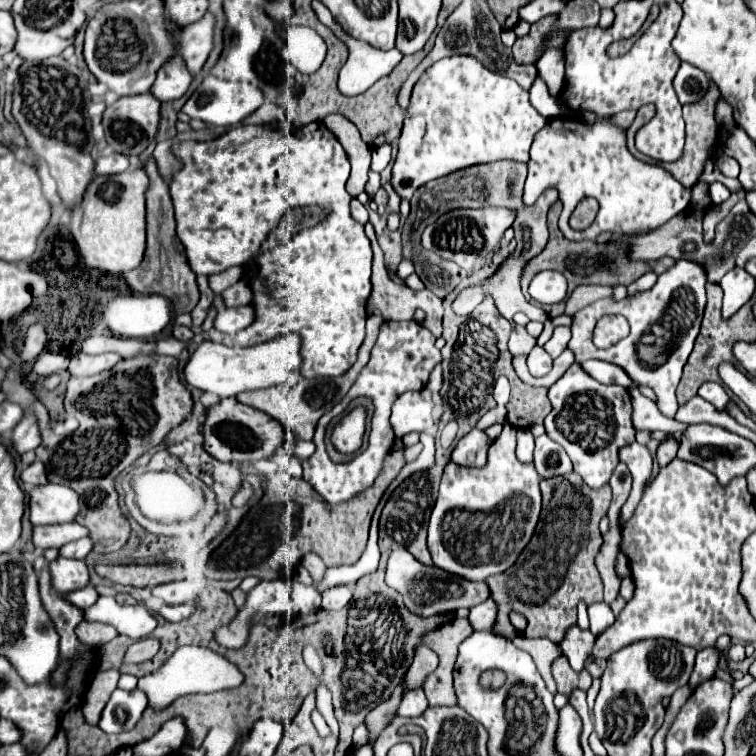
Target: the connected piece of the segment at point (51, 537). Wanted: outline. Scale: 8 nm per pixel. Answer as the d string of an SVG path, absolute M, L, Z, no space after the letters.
M64 523L64 525L48 525L48 527L34 527L34 545L42 549L50 547L62 547L70 541L78 541L82 537L88 537L90 531L80 523Z

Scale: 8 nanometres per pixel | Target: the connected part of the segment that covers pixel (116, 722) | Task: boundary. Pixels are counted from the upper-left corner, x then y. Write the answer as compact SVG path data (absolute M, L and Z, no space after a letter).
M114 689L110 701L106 703L100 715L98 727L104 733L130 731L142 717L146 705L148 705L148 697L140 689L134 689L134 691Z

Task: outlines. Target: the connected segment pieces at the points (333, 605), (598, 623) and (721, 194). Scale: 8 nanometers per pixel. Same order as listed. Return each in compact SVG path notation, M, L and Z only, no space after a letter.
M338 585L332 589L326 589L322 593L322 607L324 609L342 609L348 605L348 601L352 599L352 585Z
M594 603L588 607L588 615L590 615L590 631L592 635L600 635L604 633L612 623L614 623L614 613L606 603Z
M718 181L710 185L710 193L712 193L712 201L714 201L714 203L724 203L724 201L730 197L728 187Z

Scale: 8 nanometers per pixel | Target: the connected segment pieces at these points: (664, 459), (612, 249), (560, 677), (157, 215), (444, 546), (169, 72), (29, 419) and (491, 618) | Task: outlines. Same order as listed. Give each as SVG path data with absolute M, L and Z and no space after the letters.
M668 437L668 441L664 441L664 443L658 447L658 455L656 455L656 459L658 459L660 467L668 465L668 463L676 457L676 451L678 451L678 443L674 441L674 437Z
M556 201L552 207L550 207L550 223L548 223L548 229L550 229L550 239L548 239L548 245L546 249L536 255L528 265L526 269L522 269L522 275L520 275L520 281L522 281L522 287L524 291L528 289L528 283L532 281L532 277L544 269L552 269L552 271L562 271L562 275L568 279L568 289L576 289L578 285L586 285L586 283L594 283L594 285L608 285L608 287L618 287L618 285L630 285L634 283L638 277L642 277L644 273L650 273L650 271L656 271L660 273L664 267L636 267L636 263L628 261L624 257L624 251L622 251L622 245L614 245L614 243L596 243L596 241L568 241L560 229L558 229L558 217L560 217L560 211L562 211L562 203Z
M560 655L552 663L552 675L554 675L554 681L558 685L558 693L562 693L566 697L570 697L574 689L588 689L590 683L592 683L592 675L586 669L582 669L580 673L576 673L570 667L566 655Z
M150 159L144 169L152 179L152 187L148 189L148 247L146 247L144 263L136 271L128 271L128 275L124 277L128 285L138 293L170 293L170 299L176 309L180 307L180 303L186 301L186 313L190 313L200 301L200 291L198 291L196 275L188 265L186 251L176 237L176 223L174 223L172 201L168 195L168 185L160 179L154 159Z
M504 423L500 437L490 445L488 463L480 469L460 467L448 463L442 475L438 499L428 525L428 549L434 565L440 569L460 575L468 581L486 581L500 571L508 571L524 547L530 543L542 511L542 493L540 493L540 475L534 469L534 463L522 463L516 457L516 427Z
M172 59L170 65L164 65L158 71L158 77L152 85L152 95L158 101L174 101L180 99L188 87L190 87L192 77L188 75L188 71L184 71L184 63L180 63L180 59Z
M28 409L22 417L22 421L14 427L12 431L12 441L18 453L26 453L26 451L34 451L40 443L42 443L42 435L40 435L40 427L38 427L38 419L34 415L32 409Z
M490 597L488 601L472 607L468 619L470 619L474 631L490 631L494 627L494 623L496 623L496 615L498 615L498 605Z

